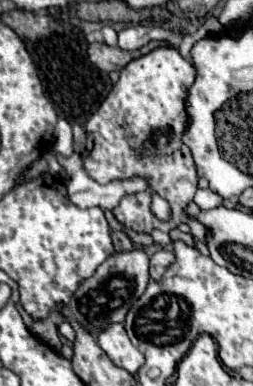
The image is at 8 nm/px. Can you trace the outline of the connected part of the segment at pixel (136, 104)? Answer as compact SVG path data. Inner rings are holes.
M160 47L150 51L148 55L142 55L136 61L130 61L122 71L120 71L120 79L118 83L112 87L112 91L108 93L108 97L100 103L100 107L86 119L84 123L84 131L86 131L86 149L82 151L82 163L86 173L98 181L98 183L110 183L116 179L130 179L130 177L144 177L148 181L148 189L140 191L140 193L132 193L130 197L122 197L120 203L112 209L114 217L118 219L118 223L134 229L136 233L152 233L152 229L160 229L160 231L170 231L174 227L178 227L180 223L186 223L190 227L190 233L200 239L202 243L206 243L206 227L190 217L186 213L186 205L190 203L190 199L196 193L196 185L198 185L198 175L196 175L196 165L192 159L190 149L186 147L186 143L182 141L182 135L188 127L188 111L186 111L186 97L188 97L188 89L194 83L196 77L196 69L194 65L184 59L178 49L174 47ZM130 149L134 149L138 153L138 157L130 157ZM152 193L162 195L170 207L172 207L172 219L162 223L158 221L152 211L150 211L150 197Z

